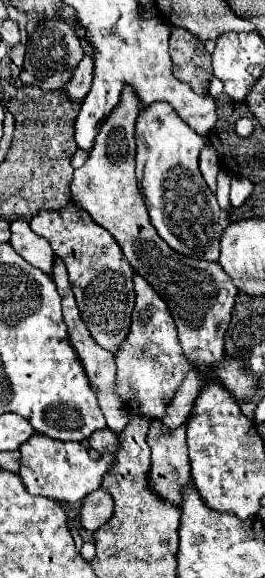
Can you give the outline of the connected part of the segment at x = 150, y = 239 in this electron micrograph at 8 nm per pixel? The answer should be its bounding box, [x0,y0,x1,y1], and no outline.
[71,85,237,371]

